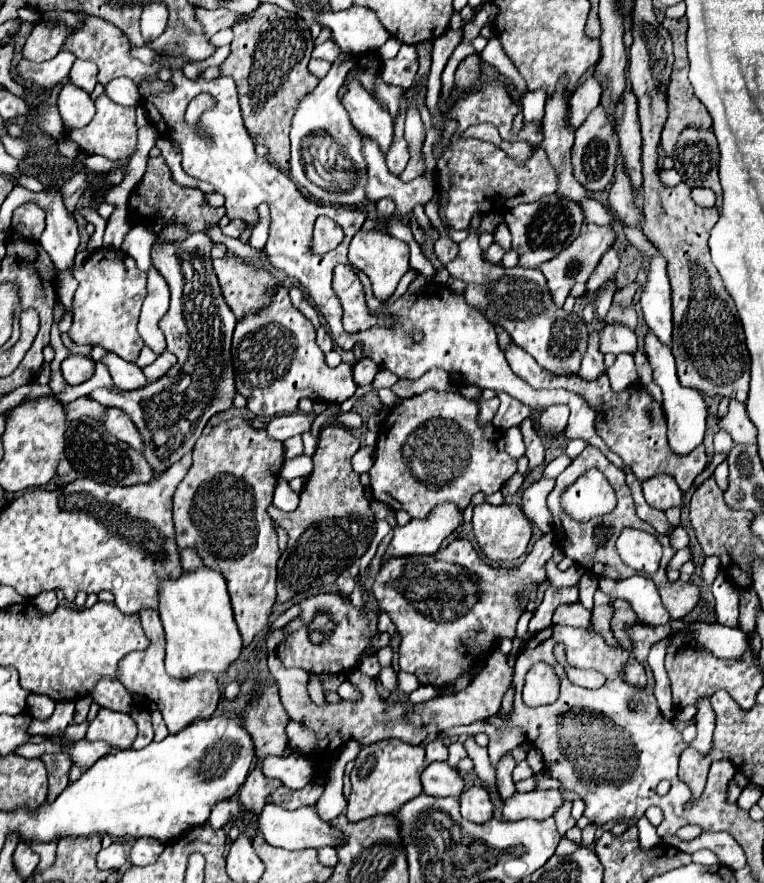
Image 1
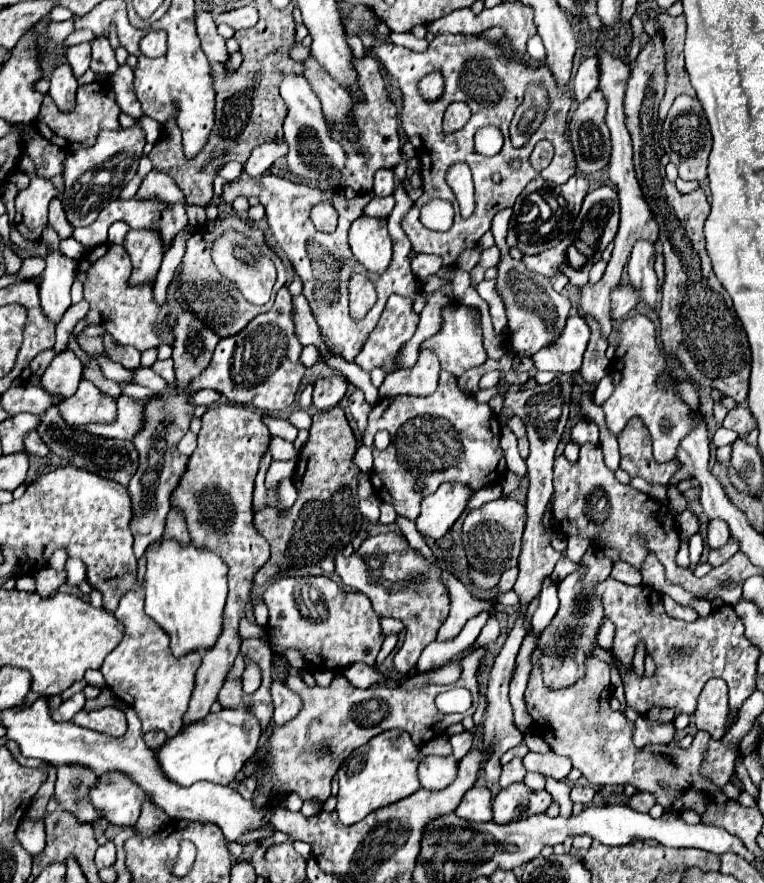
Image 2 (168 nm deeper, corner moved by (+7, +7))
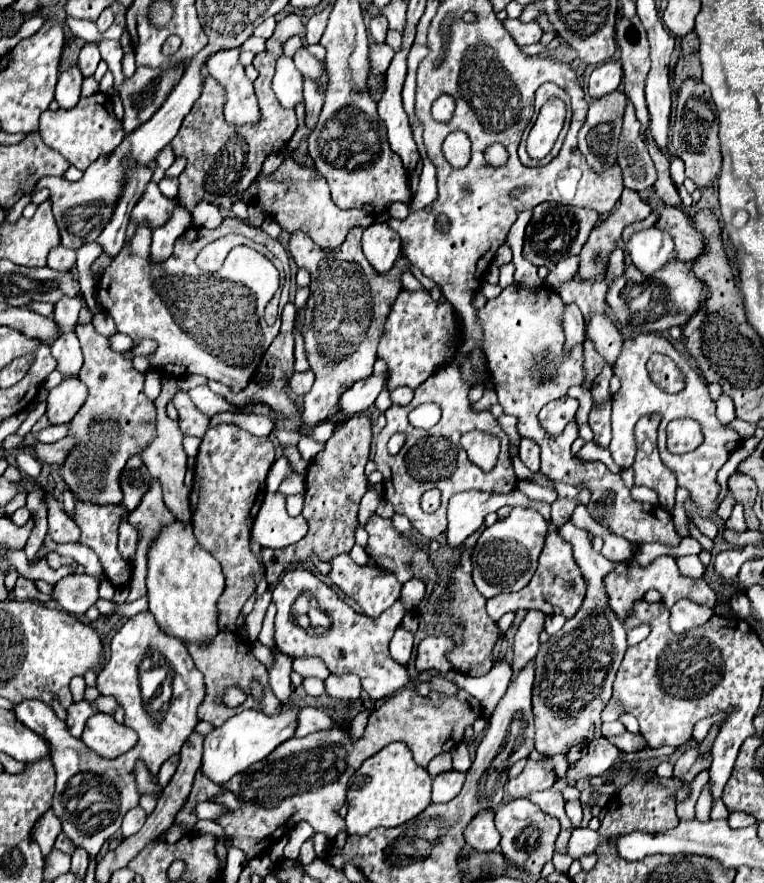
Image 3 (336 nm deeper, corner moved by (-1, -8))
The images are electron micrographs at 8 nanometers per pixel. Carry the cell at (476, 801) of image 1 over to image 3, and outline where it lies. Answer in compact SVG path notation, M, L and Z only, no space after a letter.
M482 811L480 815L476 815L476 821L472 821L466 827L464 839L474 851L480 851L480 853L494 851L500 843L500 833L494 827L494 813Z

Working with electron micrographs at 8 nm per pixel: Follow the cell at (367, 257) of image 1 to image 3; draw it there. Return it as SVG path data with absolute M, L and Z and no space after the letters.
M372 223L362 235L366 259L380 273L388 273L400 253L400 235L386 223Z

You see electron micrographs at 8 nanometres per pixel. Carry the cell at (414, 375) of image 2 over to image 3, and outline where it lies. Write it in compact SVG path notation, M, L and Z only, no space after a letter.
M396 387L392 391L392 401L396 405L406 405L408 401L412 401L412 395L414 395L414 391L410 387Z

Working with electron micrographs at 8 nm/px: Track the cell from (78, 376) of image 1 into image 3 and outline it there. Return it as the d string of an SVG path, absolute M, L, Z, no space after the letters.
M68 379L68 383L60 383L48 393L48 407L46 407L46 417L50 425L62 425L70 423L76 411L84 405L88 391L84 389L84 383L80 379Z

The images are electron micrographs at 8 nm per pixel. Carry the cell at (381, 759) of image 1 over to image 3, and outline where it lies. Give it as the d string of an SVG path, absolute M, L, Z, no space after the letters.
M390 743L376 755L368 757L348 783L348 835L366 835L374 827L400 827L420 815L430 801L430 773L416 765L404 743Z

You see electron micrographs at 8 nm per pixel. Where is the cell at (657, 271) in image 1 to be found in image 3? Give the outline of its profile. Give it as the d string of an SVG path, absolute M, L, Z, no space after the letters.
M650 227L632 233L626 249L636 267L640 267L644 275L652 275L652 271L664 267L664 263L674 255L674 241L666 231Z

